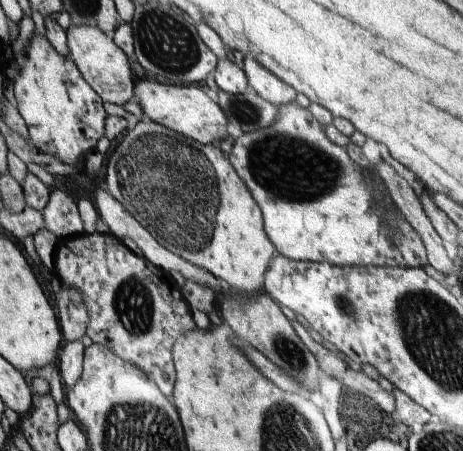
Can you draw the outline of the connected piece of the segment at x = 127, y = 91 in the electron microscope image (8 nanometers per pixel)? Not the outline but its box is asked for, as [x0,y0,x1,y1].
[66,24,133,106]

